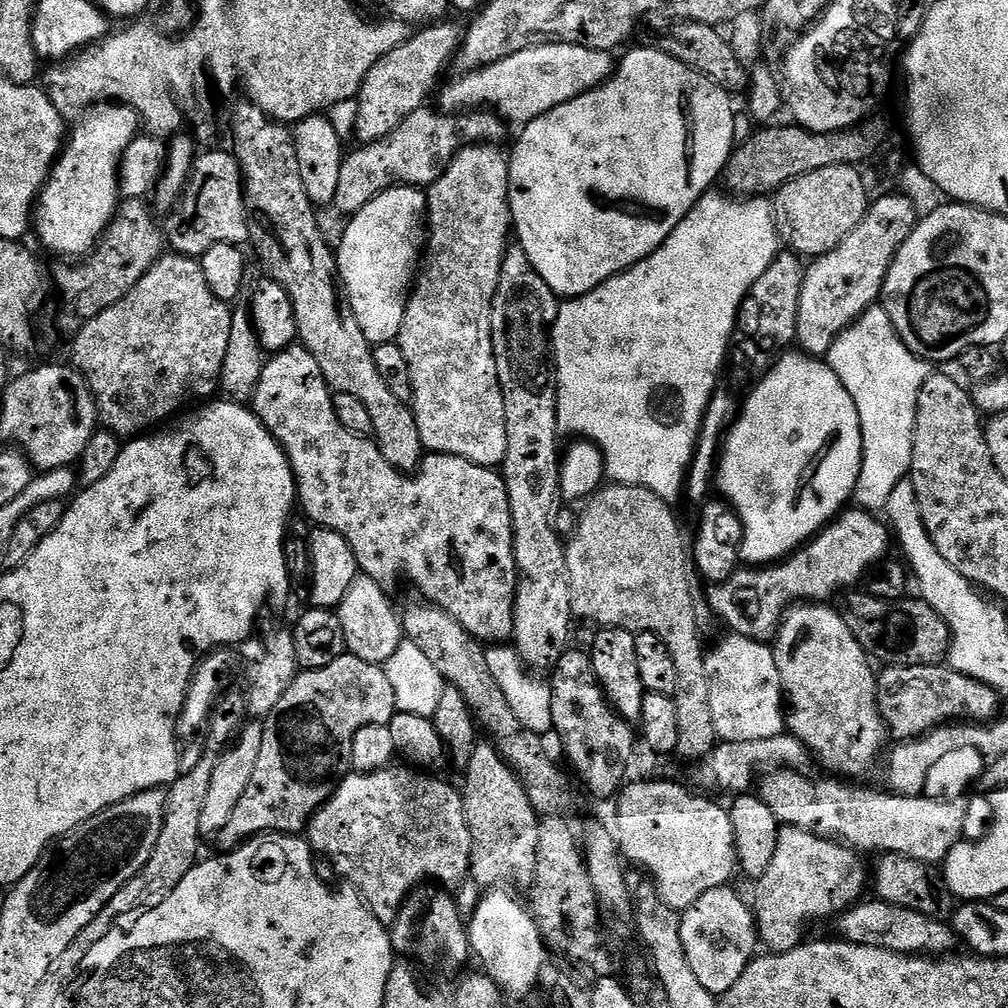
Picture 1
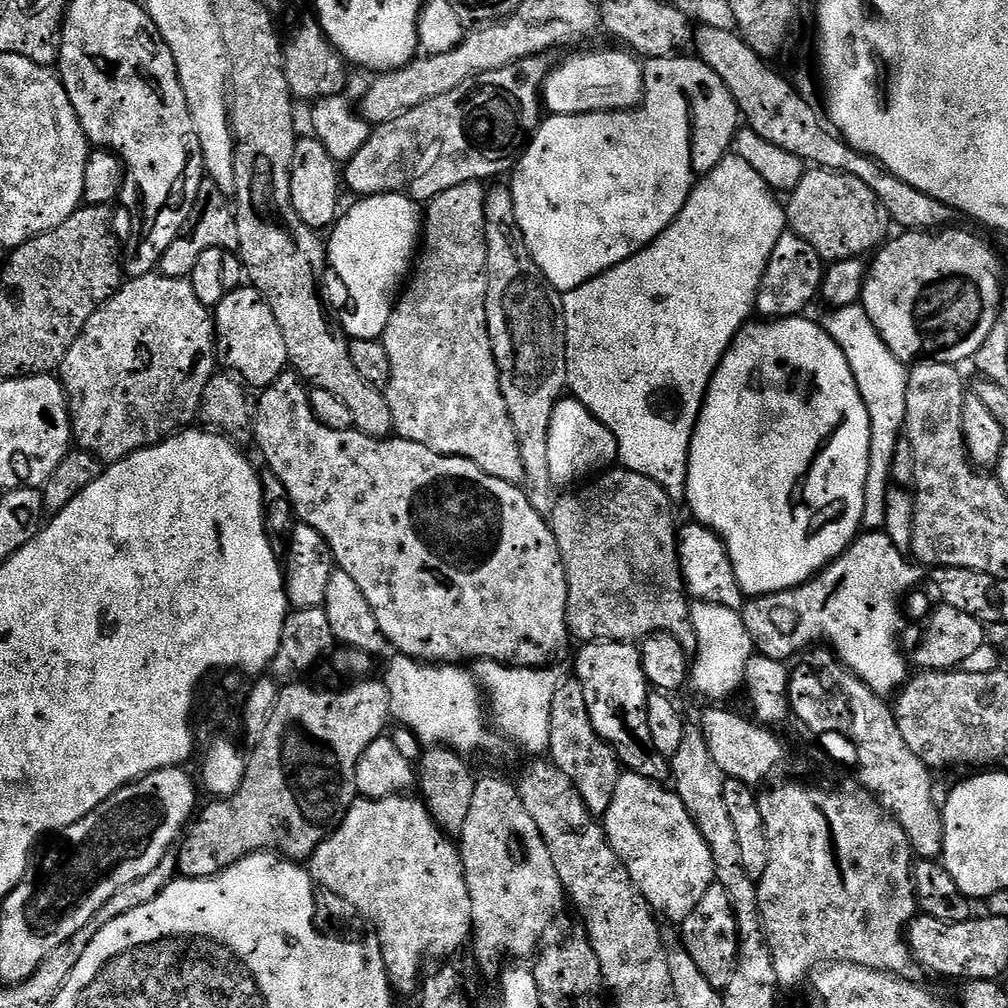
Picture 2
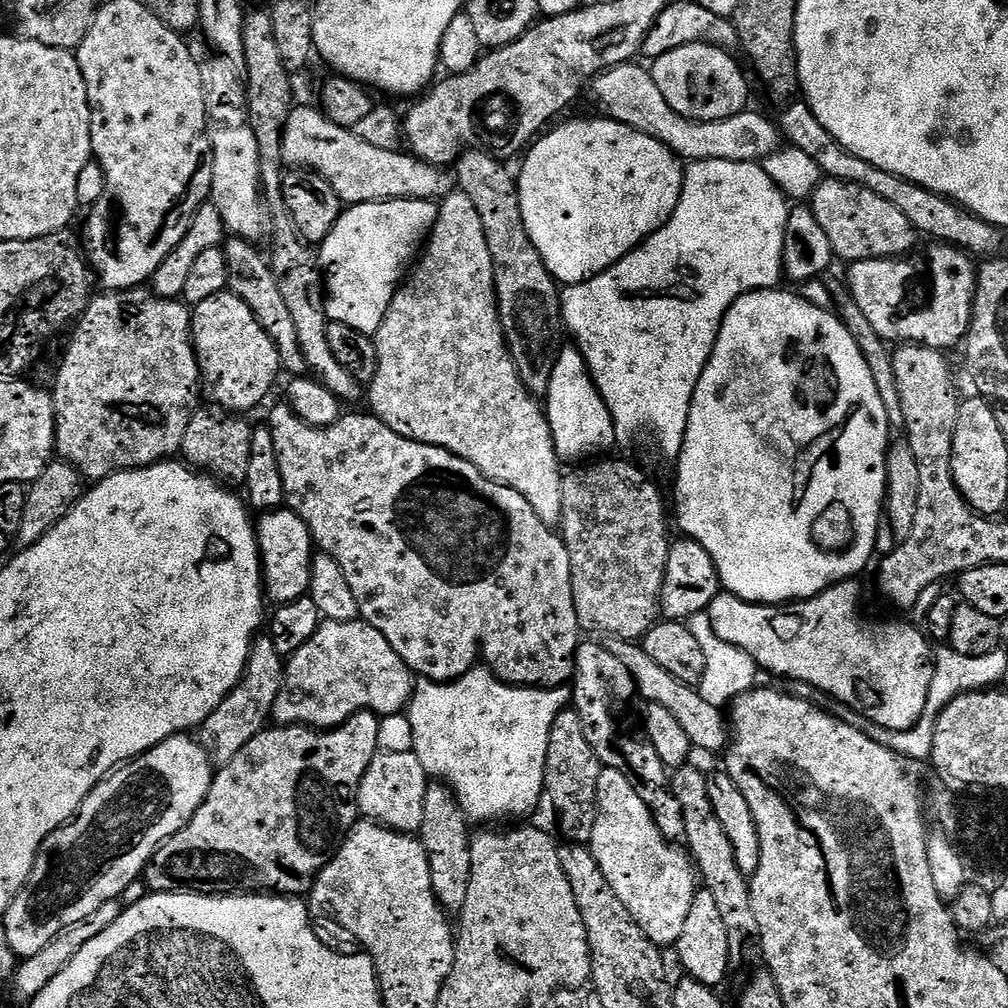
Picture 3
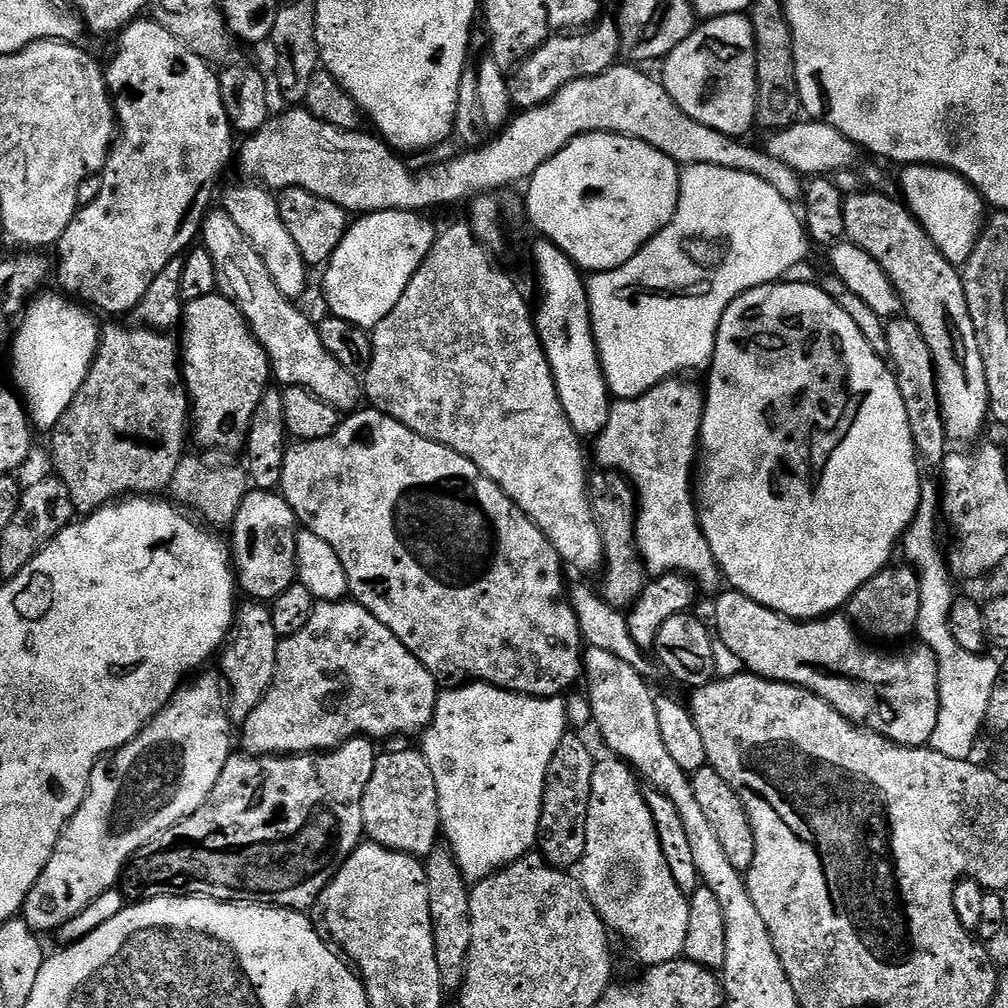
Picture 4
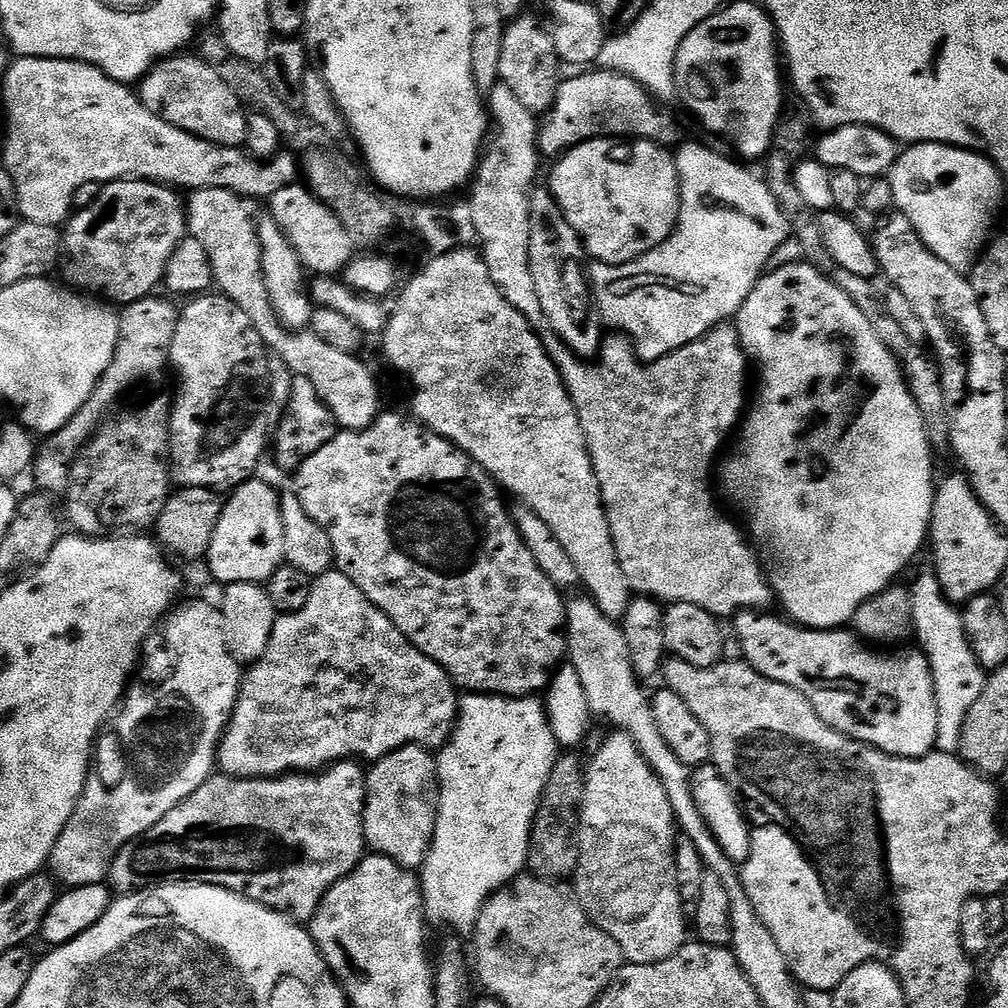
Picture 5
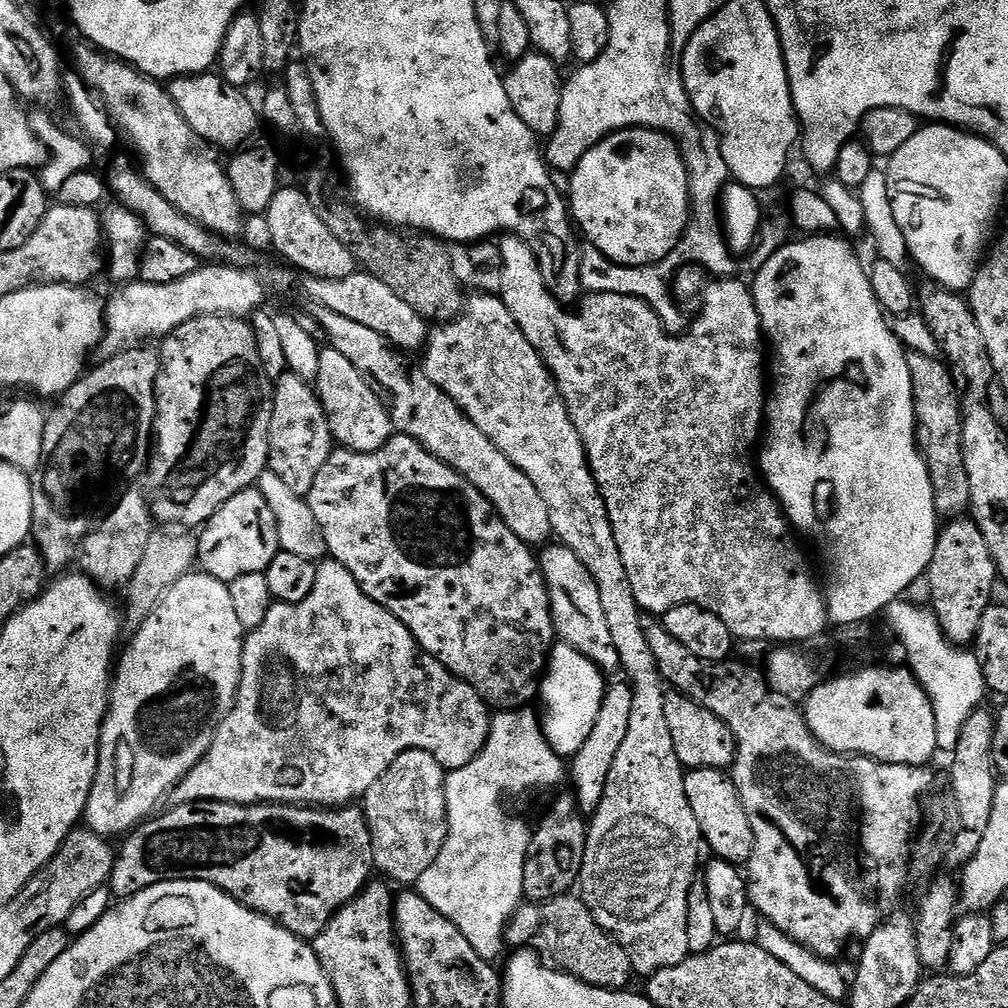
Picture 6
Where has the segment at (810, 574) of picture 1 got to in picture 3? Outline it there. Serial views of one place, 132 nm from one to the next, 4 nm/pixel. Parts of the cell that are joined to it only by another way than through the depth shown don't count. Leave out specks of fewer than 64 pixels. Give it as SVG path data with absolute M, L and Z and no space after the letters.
M856 578L841 580L839 584L831 584L825 592L819 592L817 596L787 604L751 604L748 600L738 599L732 592L721 591L720 595L714 598L714 602L710 602L707 613L710 625L714 628L714 634L722 641L740 647L746 654L750 654L760 670L765 673L766 671L773 672L776 676L788 676L789 681L806 683L817 693L825 692L826 695L833 696L838 703L845 704L846 707L853 708L856 712L861 712L870 723L877 724L878 727L884 728L883 730L905 732L907 728L914 727L924 717L926 702L930 694L930 682L934 678L934 648L929 637L923 631L920 633L912 624L903 624L900 620L888 620L885 624L871 624L870 621L864 620L863 614L860 613L860 582Z

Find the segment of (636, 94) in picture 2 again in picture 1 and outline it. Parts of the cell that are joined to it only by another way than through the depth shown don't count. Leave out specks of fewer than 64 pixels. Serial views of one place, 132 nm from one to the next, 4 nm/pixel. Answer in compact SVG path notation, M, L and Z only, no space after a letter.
M535 44L477 72L465 72L459 77L461 80L446 85L444 89L441 87L438 108L444 114L494 110L505 121L513 120L517 126L523 126L607 82L614 72L612 58L607 52L577 44Z

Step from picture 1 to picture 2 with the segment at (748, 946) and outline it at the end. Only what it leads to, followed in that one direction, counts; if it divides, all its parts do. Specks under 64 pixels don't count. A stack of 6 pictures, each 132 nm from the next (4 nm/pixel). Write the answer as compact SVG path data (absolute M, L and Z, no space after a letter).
M713 882L710 890L702 894L702 902L694 906L692 913L682 921L681 928L684 929L679 929L679 939L684 949L690 954L690 958L694 958L698 970L706 974L706 982L710 982L710 986L721 990L730 986L730 978L734 978L734 966L738 958L740 935L732 903L721 884Z

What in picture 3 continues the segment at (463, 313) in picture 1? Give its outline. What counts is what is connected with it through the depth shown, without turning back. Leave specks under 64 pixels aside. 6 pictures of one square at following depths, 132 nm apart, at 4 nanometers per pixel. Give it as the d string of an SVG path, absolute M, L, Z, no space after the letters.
M454 190L449 196L443 197L439 201L439 205L440 214L426 241L426 247L415 265L416 273L413 276L411 273L407 277L406 283L397 288L396 296L390 302L390 306L382 318L382 326L374 334L378 350L378 374L374 374L372 383L366 388L366 400L368 396L368 404L372 407L369 408L371 415L377 416L386 426L390 426L390 430L411 440L444 448L450 454L470 462L486 478L498 482L502 486L510 486L514 490L518 490L518 494L522 494L522 498L526 498L526 502L530 502L534 514L538 514L538 518L542 518L544 524L559 525L562 518L562 490L565 478L565 473L560 472L562 461L554 446L554 438L548 425L548 413L542 407L541 401L533 396L522 382L512 357L512 351L508 349L508 341L504 338L504 325L500 323L500 308L496 305L494 266L490 258L490 246L486 246L486 230L482 230L482 218L478 218L478 210L474 210L474 202L470 202L468 195L459 190Z

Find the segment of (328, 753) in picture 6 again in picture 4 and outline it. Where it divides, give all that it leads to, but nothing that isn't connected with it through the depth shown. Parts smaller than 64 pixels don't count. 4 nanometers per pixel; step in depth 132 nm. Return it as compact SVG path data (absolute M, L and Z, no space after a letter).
M345 598L343 600L321 600L313 606L312 613L310 614L310 622L306 622L306 626L302 626L294 634L281 639L280 645L278 646L278 654L276 655L276 669L274 670L272 684L266 690L262 700L254 706L250 718L246 718L242 725L242 731L244 731L243 751L249 756L315 754L338 748L346 741L355 740L360 737L412 736L415 732L417 735L423 733L424 729L431 724L434 718L434 710L436 709L437 695L438 681L436 677L430 674L430 670L426 670L426 666L422 666L422 662L418 662L418 658L414 658L414 654L410 654L410 650L406 650L406 646L402 646L402 642L389 628L382 626L382 622L378 622L378 618L374 618L374 614L370 614L370 610L366 610L351 598Z

